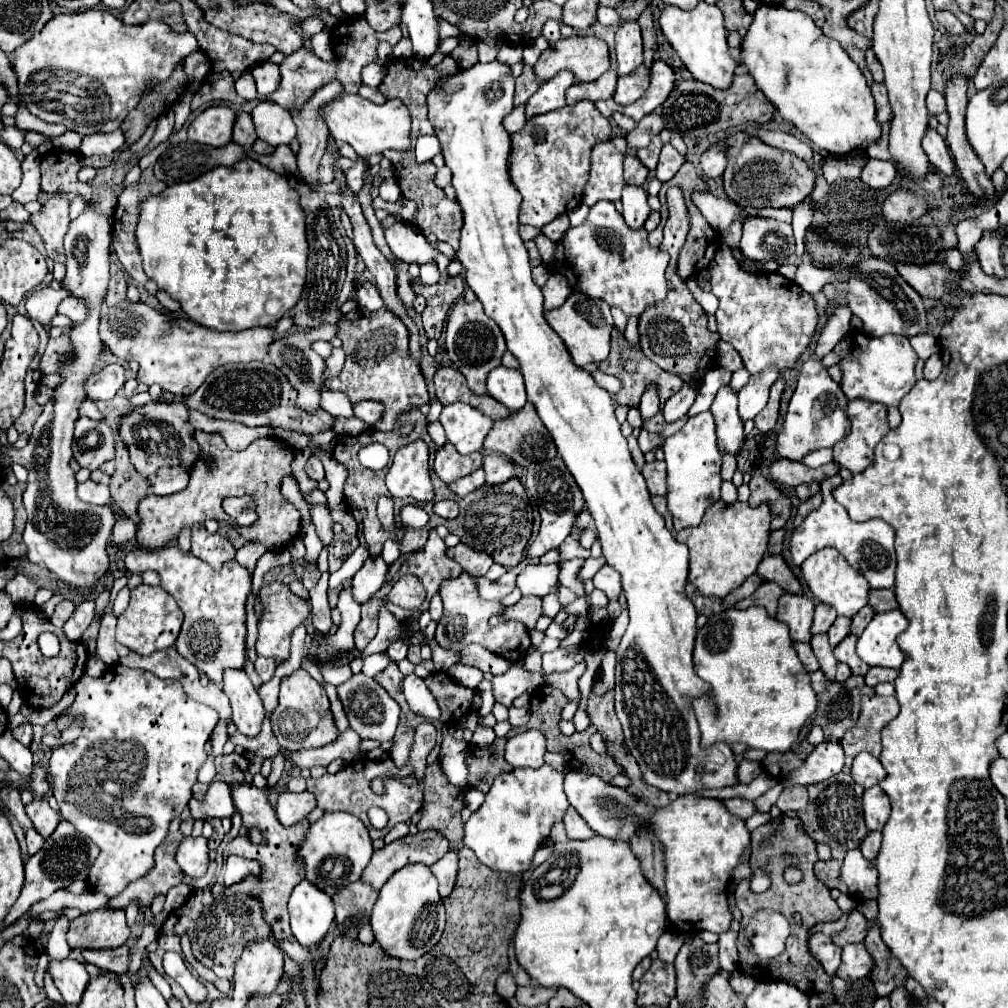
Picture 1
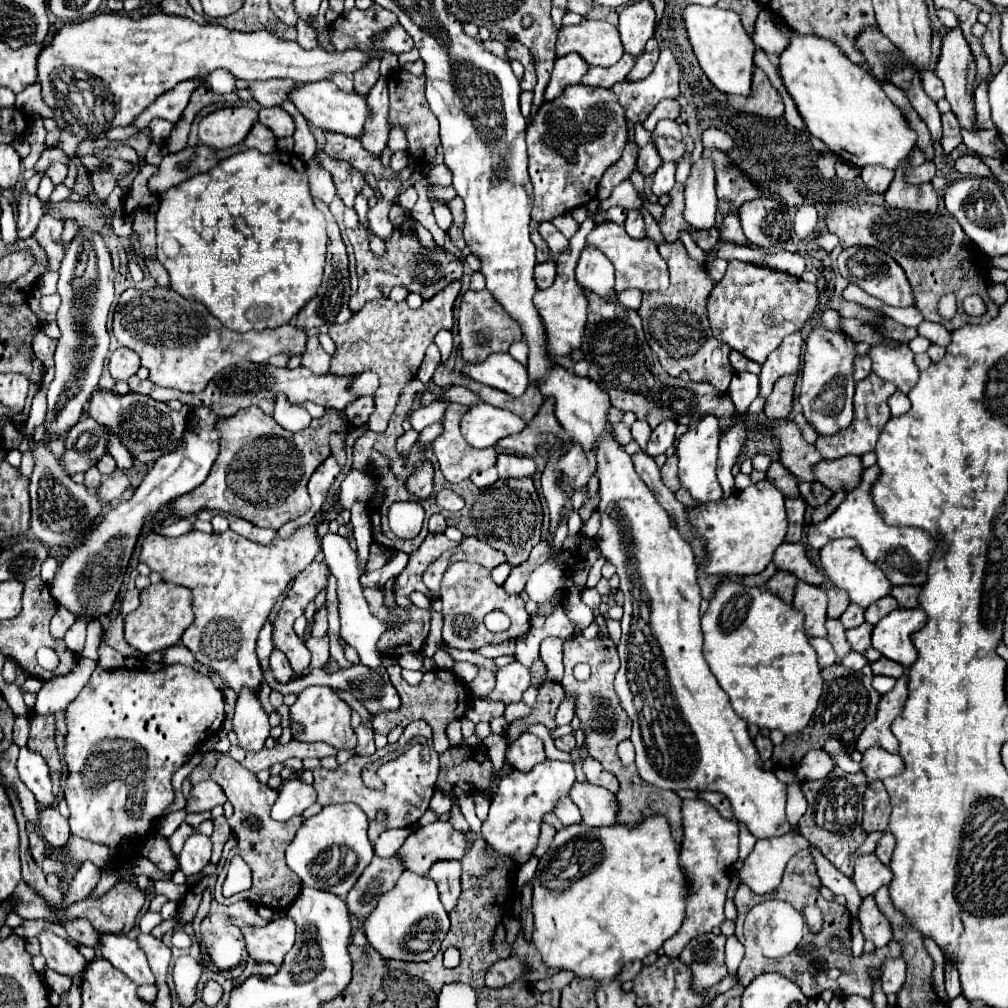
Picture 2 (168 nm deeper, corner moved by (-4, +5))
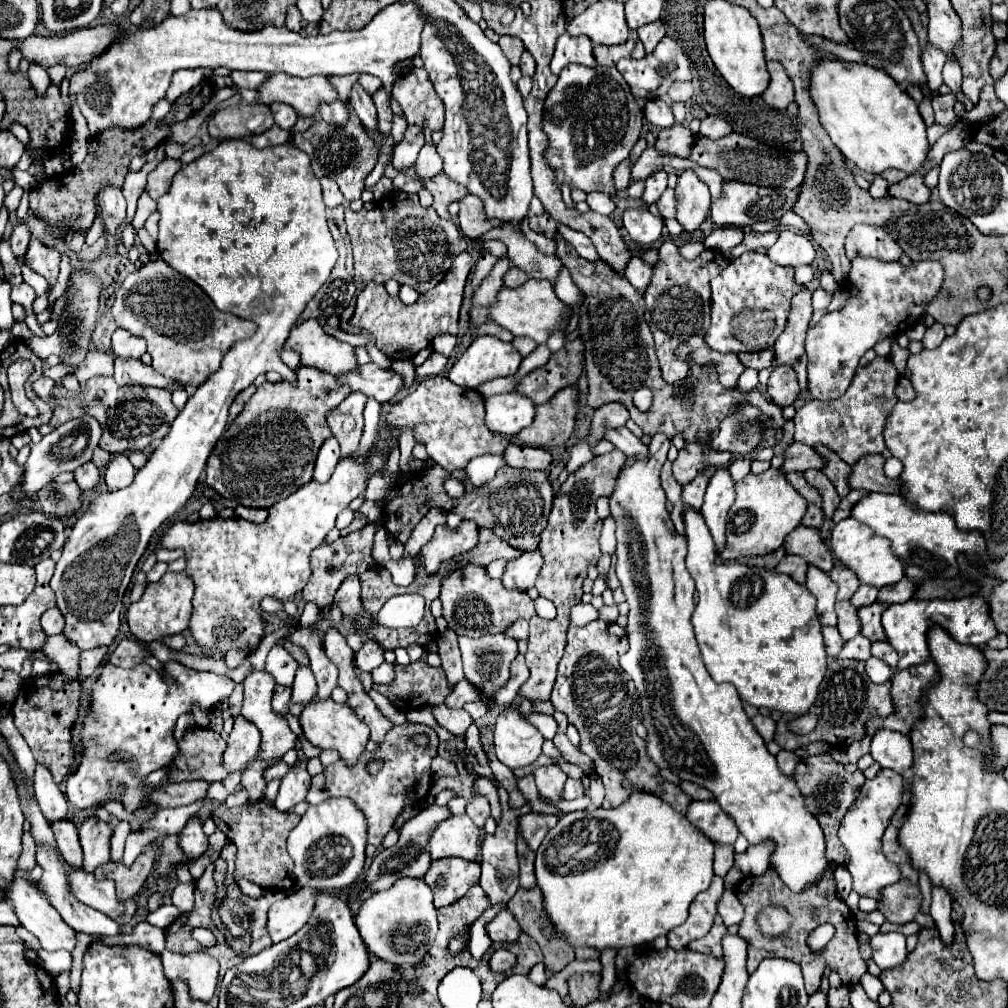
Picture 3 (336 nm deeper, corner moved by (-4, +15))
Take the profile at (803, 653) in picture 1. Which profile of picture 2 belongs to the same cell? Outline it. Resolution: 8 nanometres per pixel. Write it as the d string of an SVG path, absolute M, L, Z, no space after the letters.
M809 638L809 642L811 642L811 646L817 652L817 658L819 658L819 666L821 668L835 664L837 658L835 658L835 652L833 652L831 644L827 642L827 638Z

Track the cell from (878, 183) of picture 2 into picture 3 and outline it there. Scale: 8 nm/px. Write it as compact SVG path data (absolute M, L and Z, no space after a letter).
M875 176L875 178L873 178L873 182L871 182L869 192L871 192L871 196L873 196L873 198L883 198L883 196L887 196L887 188L889 188L887 180L883 180L881 176Z

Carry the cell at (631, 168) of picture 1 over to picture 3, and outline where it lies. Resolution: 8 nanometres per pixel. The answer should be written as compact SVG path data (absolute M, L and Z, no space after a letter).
M673 124L671 128L665 128L659 132L655 148L659 152L687 158L691 154L691 144L695 144L695 136L697 134L691 128L685 128L681 124Z

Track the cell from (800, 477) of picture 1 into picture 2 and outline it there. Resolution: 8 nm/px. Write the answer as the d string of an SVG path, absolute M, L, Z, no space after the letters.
M843 456L837 460L821 460L813 466L813 476L829 490L849 490L859 484L863 464L859 456Z

